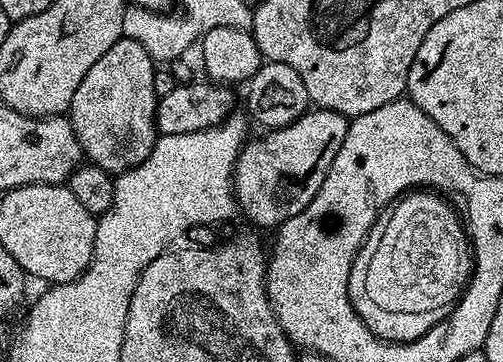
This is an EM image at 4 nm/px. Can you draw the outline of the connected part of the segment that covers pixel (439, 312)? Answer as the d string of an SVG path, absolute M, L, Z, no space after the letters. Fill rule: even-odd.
M413 189L400 196L400 199L388 208L387 214L378 218L377 222L373 224L365 242L362 243L361 248L353 256L353 268L349 274L349 299L353 303L355 313L363 321L363 325L367 325L367 329L371 329L371 333L375 333L379 338L388 341L388 343L410 343L415 341L419 337L423 337L423 333L427 333L427 329L431 329L441 322L446 315L450 315L457 305L457 300L461 298L465 291L470 275L473 273L471 240L466 228L463 226L462 216L458 212L457 216L441 199L444 198L440 194L429 189Z

